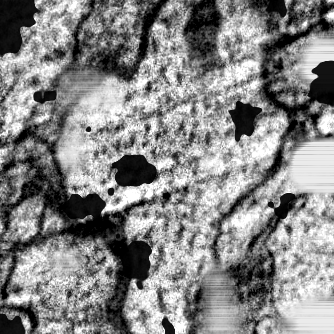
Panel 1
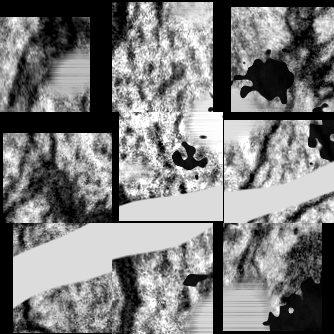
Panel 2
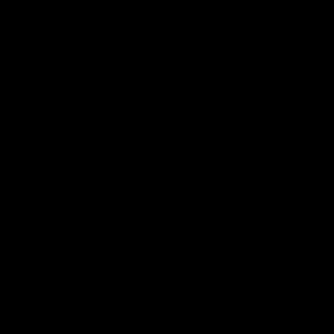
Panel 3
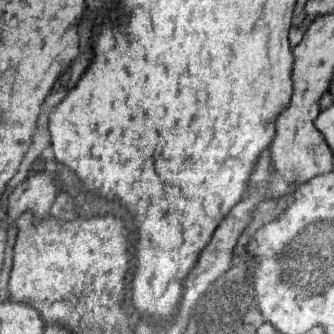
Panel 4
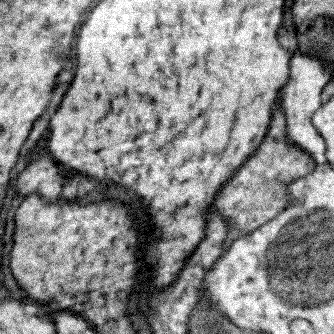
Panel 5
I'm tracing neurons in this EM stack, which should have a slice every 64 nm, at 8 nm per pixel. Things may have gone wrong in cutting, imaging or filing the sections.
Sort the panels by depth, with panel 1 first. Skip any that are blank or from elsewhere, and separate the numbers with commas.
1, 2, 4, 5

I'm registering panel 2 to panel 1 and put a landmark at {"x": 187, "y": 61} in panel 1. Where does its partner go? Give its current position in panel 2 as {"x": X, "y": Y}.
{"x": 167, "y": 36}

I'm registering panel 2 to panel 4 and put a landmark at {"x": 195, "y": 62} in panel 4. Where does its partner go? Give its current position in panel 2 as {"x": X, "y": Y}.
{"x": 175, "y": 35}

